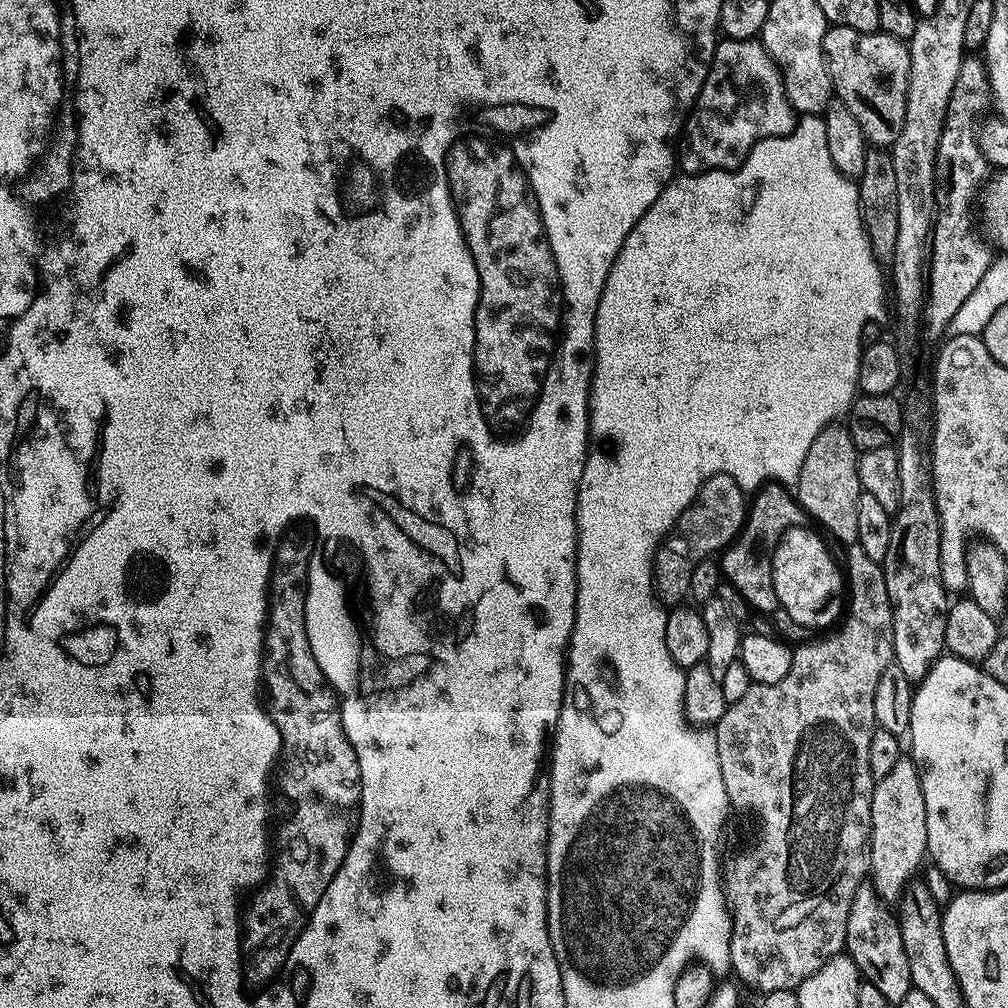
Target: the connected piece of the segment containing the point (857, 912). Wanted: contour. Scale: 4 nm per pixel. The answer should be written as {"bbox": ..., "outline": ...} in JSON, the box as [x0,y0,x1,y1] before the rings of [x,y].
{"bbox":[844,883,913,1006],"outline":[[[864,883],[854,894],[854,902],[850,902],[850,918],[846,918],[846,942],[844,943],[846,954],[856,963],[856,969],[861,977],[870,985],[875,986],[884,997],[890,998],[894,1006],[900,1005],[902,998],[906,998],[908,992],[913,991],[910,978],[910,962],[906,962],[906,946],[902,946],[902,934],[900,922],[895,915],[888,914],[889,908],[876,893],[871,883]]]}

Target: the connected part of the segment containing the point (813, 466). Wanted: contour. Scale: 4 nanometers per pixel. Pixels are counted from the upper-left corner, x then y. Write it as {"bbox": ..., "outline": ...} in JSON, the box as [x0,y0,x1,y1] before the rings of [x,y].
{"bbox":[794,427,862,546],"outline":[[[826,427],[820,431],[818,438],[814,438],[810,450],[806,450],[800,477],[794,486],[794,495],[809,517],[813,521],[817,520],[821,524],[819,527],[833,541],[841,540],[841,545],[844,546],[855,544],[858,538],[858,498],[862,489],[857,459],[858,449],[854,446],[847,427]]]}

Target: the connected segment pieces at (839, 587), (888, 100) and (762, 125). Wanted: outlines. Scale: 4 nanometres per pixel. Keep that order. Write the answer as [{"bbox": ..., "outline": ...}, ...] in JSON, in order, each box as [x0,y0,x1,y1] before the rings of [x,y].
[{"bbox":[772,526,846,629],"outline":[[[808,526],[787,528],[782,534],[772,559],[774,590],[782,612],[798,627],[831,629],[846,608],[846,576],[828,549],[829,541],[819,531],[810,529]]]},{"bbox":[822,26,910,149],"outline":[[[846,26],[829,27],[822,42],[824,61],[832,79],[832,90],[835,99],[840,100],[858,118],[858,126],[862,126],[862,134],[869,145],[877,149],[887,149],[902,134],[902,126],[906,122],[906,98],[910,82],[910,54],[905,41],[887,32],[859,32]]]},{"bbox":[686,39,798,169],"outline":[[[721,39],[714,50],[712,65],[708,67],[706,82],[702,90],[696,95],[696,102],[692,105],[686,121],[686,140],[692,147],[692,152],[701,160],[705,169],[714,168],[734,169],[746,157],[758,141],[771,136],[785,136],[796,125],[798,116],[792,110],[792,103],[786,98],[784,84],[781,82],[780,72],[770,54],[759,39],[729,40]]]}]

